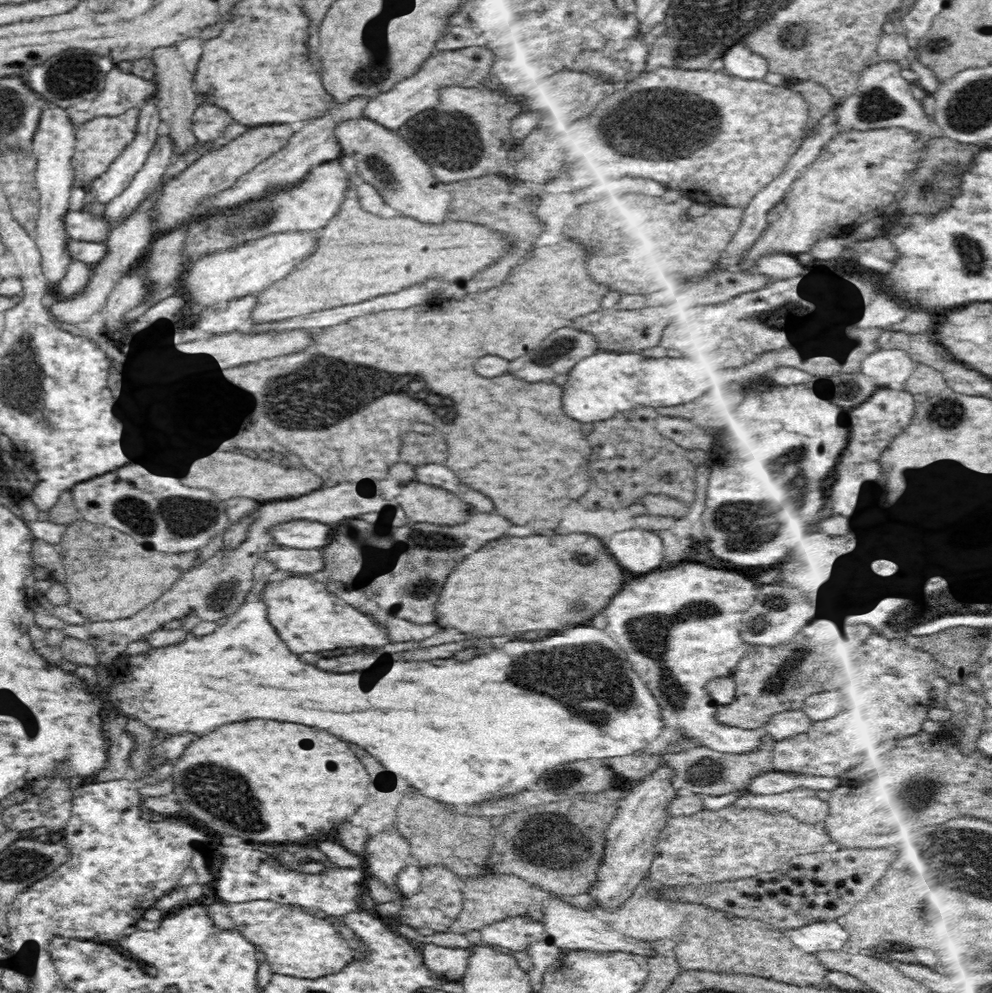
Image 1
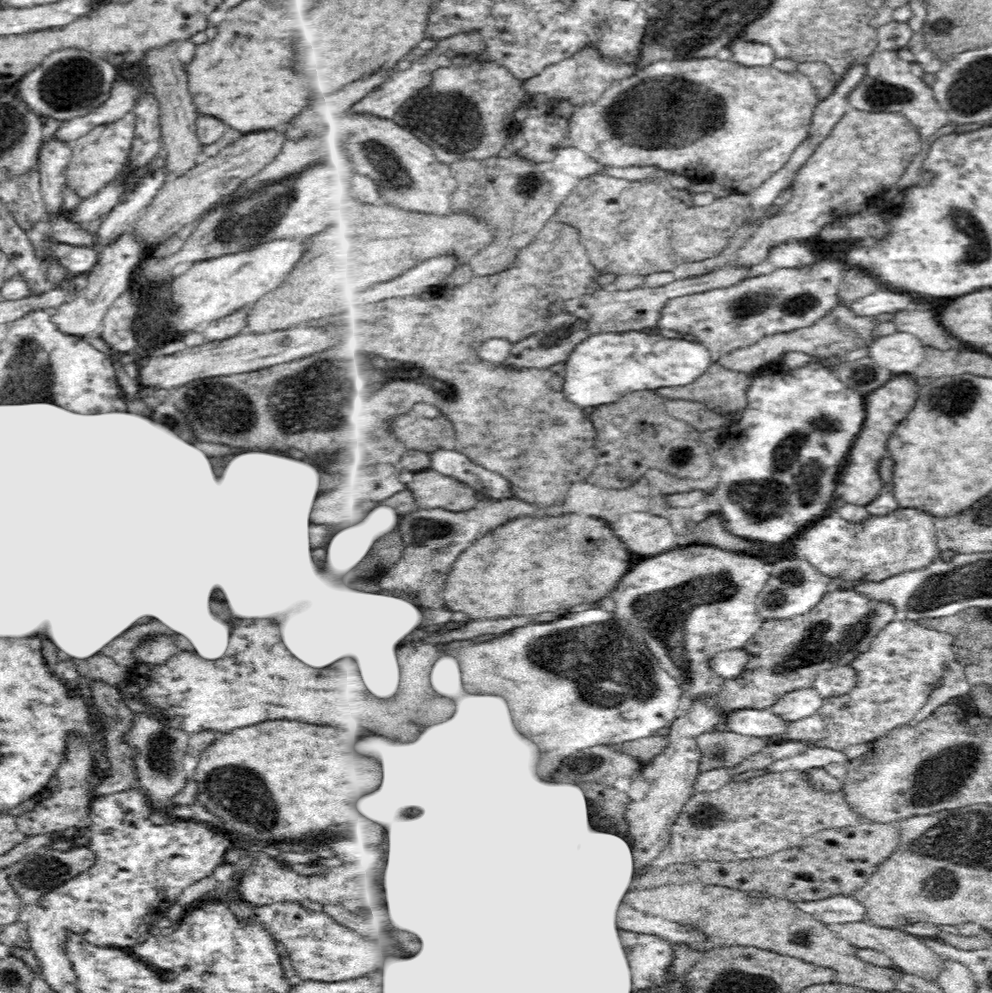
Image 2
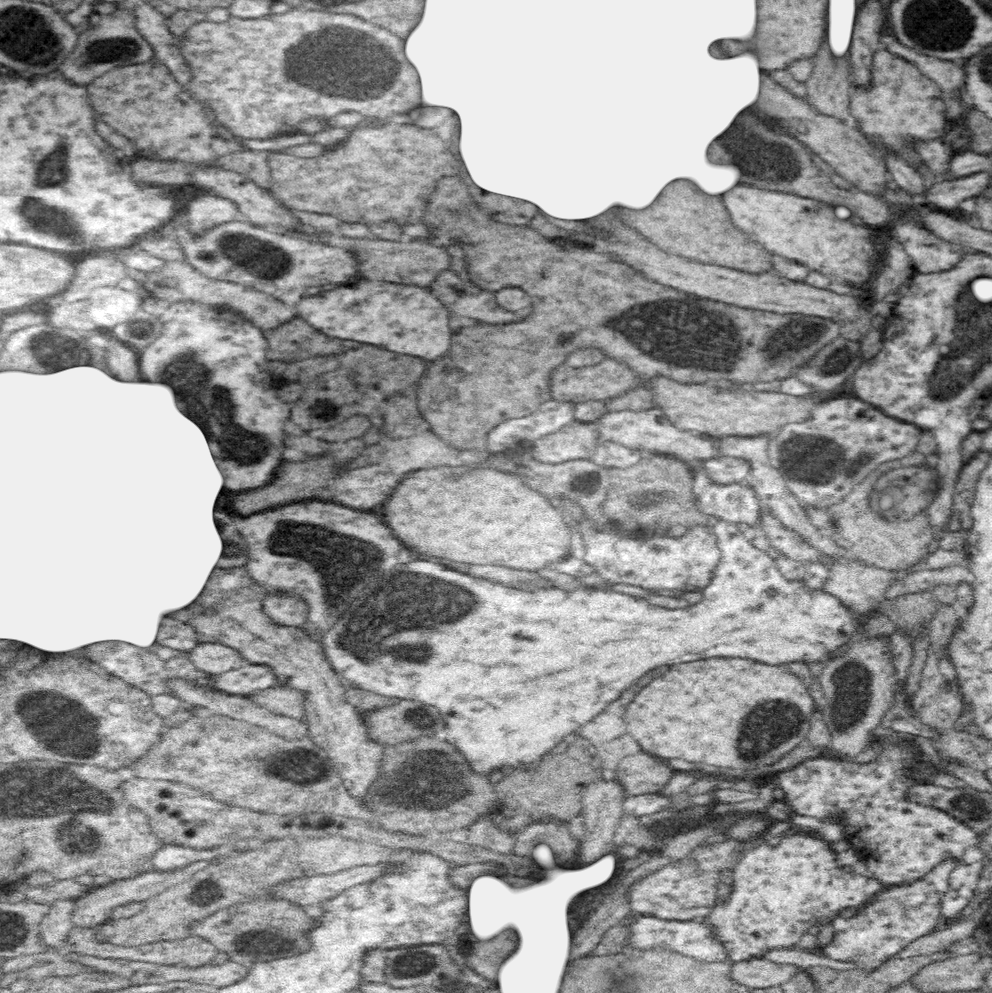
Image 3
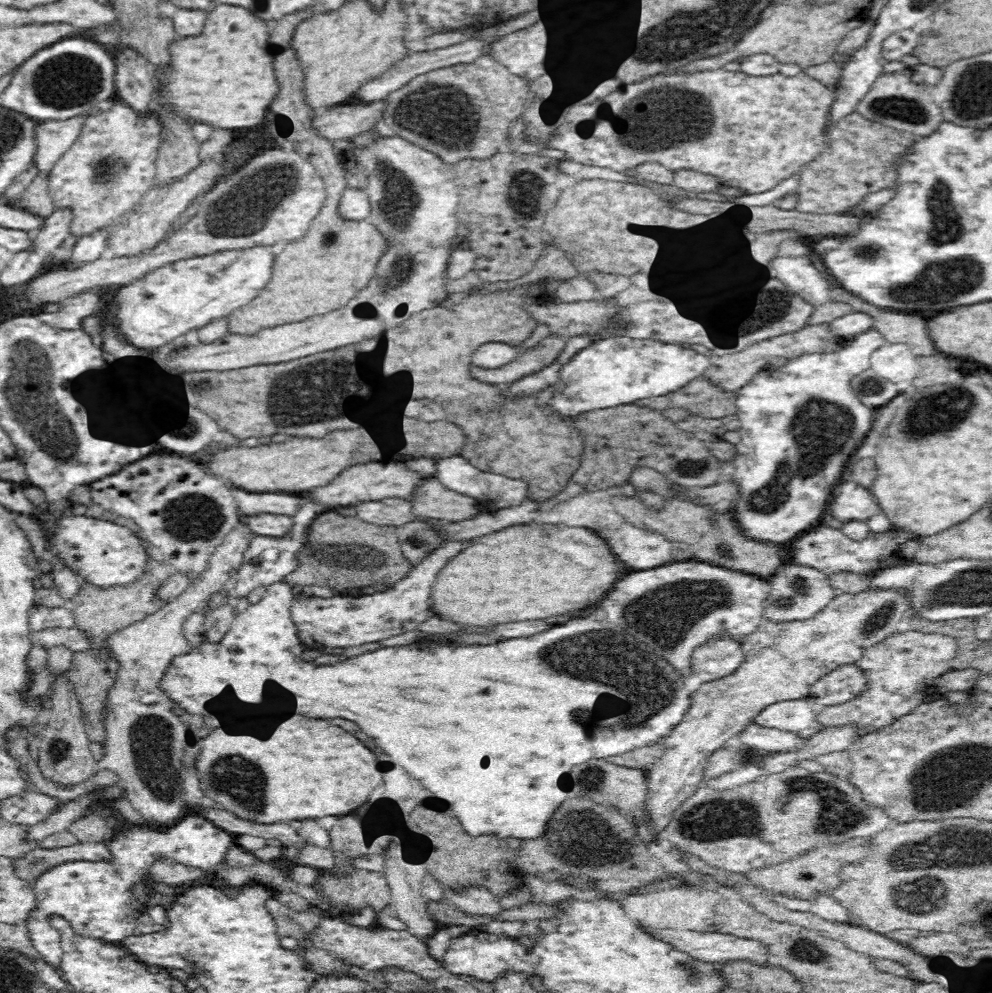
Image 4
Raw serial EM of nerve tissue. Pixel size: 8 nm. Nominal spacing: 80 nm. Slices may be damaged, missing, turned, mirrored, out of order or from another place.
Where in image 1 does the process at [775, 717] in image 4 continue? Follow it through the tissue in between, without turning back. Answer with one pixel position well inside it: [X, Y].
[792, 723]

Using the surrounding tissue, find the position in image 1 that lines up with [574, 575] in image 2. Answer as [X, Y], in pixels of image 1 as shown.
[561, 593]

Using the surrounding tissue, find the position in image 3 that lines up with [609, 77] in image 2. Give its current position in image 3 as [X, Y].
[396, 27]

